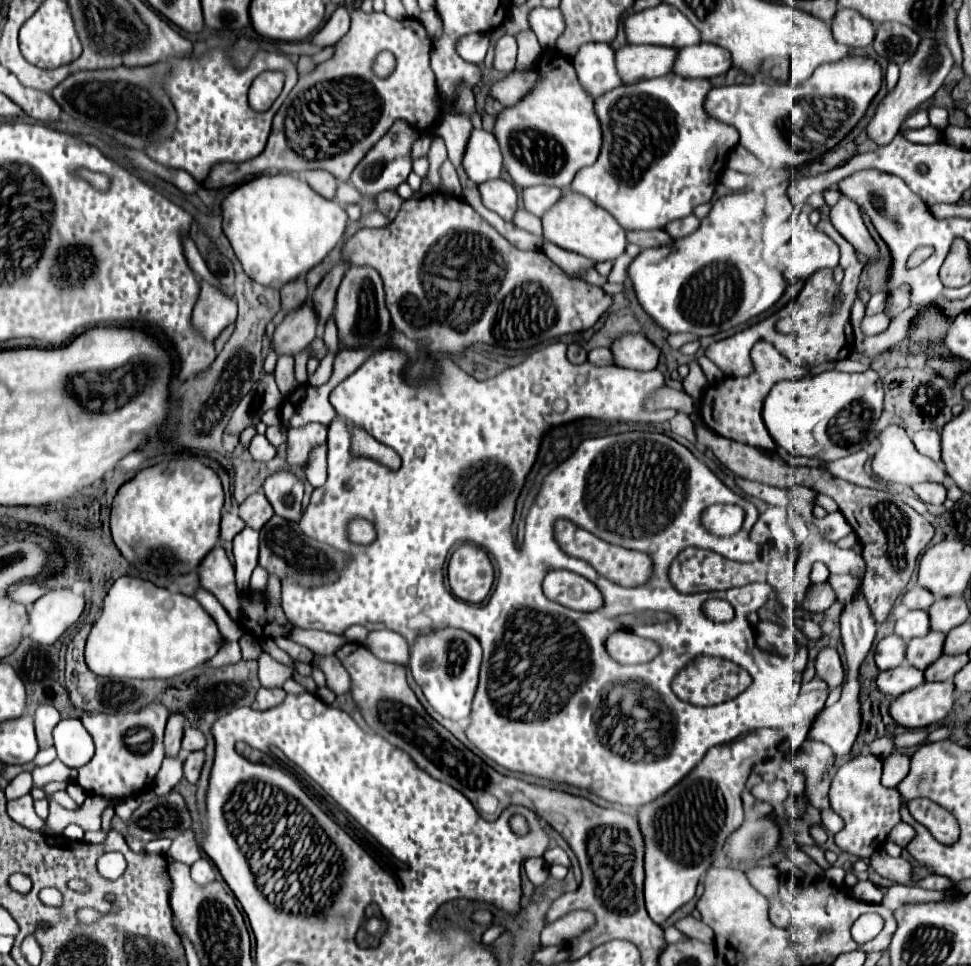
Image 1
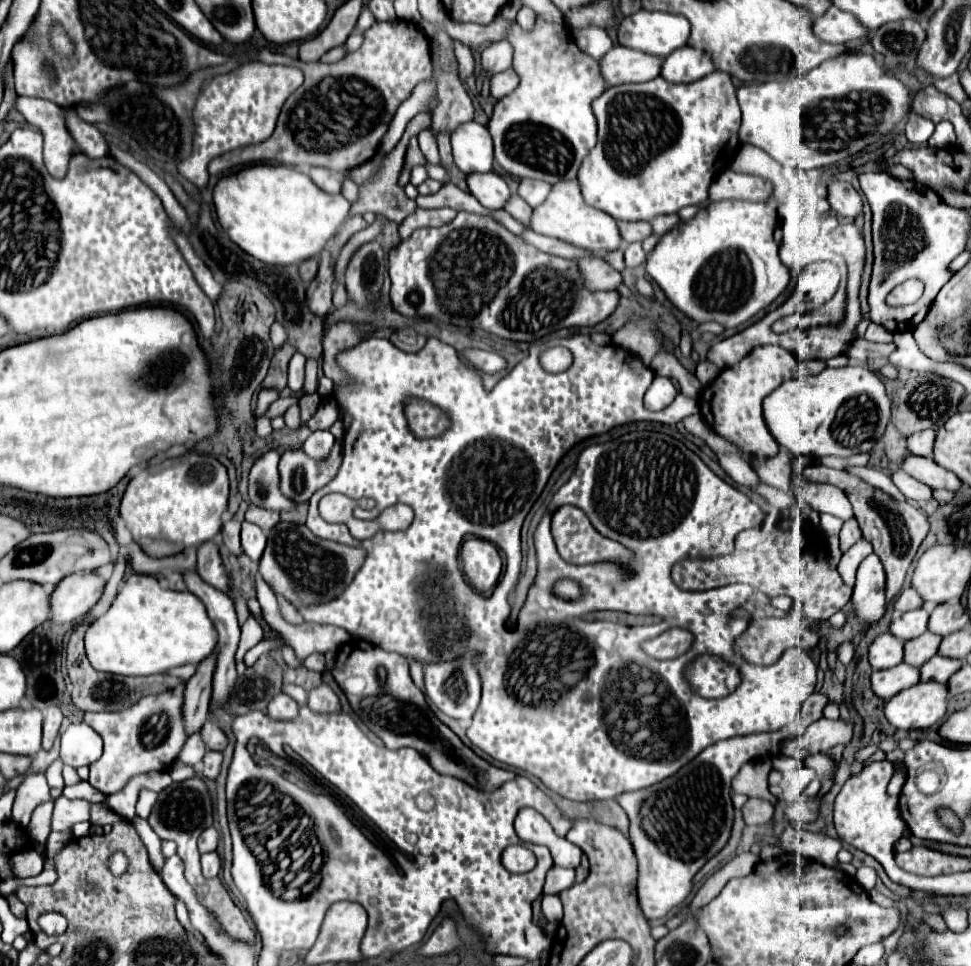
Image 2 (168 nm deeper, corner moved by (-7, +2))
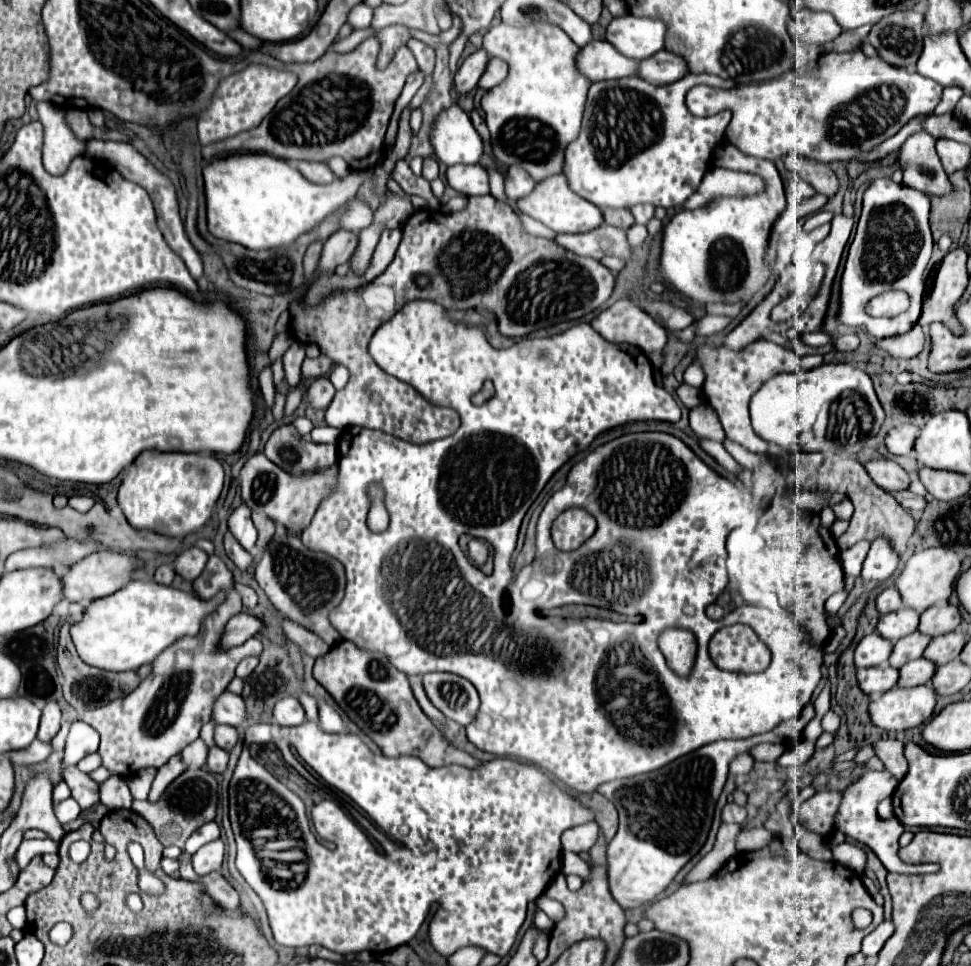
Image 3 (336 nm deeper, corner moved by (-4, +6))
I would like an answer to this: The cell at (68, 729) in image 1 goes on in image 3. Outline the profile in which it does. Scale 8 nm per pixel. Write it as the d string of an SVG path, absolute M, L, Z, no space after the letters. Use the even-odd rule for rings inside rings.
M74 722L68 738L66 738L66 748L64 748L64 760L62 760L62 772L66 766L78 764L84 756L92 754L98 750L98 732L88 726L86 722Z

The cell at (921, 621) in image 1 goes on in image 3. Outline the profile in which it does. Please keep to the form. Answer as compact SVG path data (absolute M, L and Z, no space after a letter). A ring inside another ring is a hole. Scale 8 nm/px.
M900 608L896 612L890 612L886 616L880 616L878 632L894 644L896 640L900 640L900 638L916 632L918 630L918 620L920 620L918 610Z

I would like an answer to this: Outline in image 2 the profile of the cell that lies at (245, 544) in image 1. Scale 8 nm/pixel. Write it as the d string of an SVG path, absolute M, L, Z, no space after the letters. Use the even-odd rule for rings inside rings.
M243 522L243 528L241 528L241 546L243 546L243 552L251 558L251 560L255 560L255 562L259 562L259 558L261 558L261 554L263 554L263 550L265 550L265 532L259 528L259 526L255 526L255 524L251 524L251 522Z

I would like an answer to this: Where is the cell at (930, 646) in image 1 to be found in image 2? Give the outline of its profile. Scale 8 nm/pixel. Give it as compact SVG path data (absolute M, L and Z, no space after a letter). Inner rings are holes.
M925 632L919 638L905 642L903 662L907 662L909 666L915 666L915 668L921 668L929 658L933 658L937 654L939 644L941 644L941 638L937 638L937 634Z

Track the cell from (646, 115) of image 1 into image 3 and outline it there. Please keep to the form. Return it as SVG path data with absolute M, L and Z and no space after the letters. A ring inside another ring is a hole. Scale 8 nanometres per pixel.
M688 74L682 80L666 86L654 86L640 76L594 82L588 90L586 112L582 120L580 136L568 144L564 174L570 188L584 200L596 204L598 208L626 208L636 204L652 206L680 206L684 204L702 182L702 176L712 166L714 152L724 142L726 126L732 118L730 110L722 110L716 116L698 118L692 116L684 104L686 92L696 84L708 84L714 88L734 88L732 80L724 80L710 74Z

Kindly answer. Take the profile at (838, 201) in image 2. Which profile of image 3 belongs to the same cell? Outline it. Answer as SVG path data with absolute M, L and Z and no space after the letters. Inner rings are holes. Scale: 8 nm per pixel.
M788 154L784 158L788 170L792 170L796 176L800 176L804 182L808 182L816 192L834 198L840 182L836 178L836 174L832 172L832 168L824 162L814 162L810 158L800 158L798 154Z

